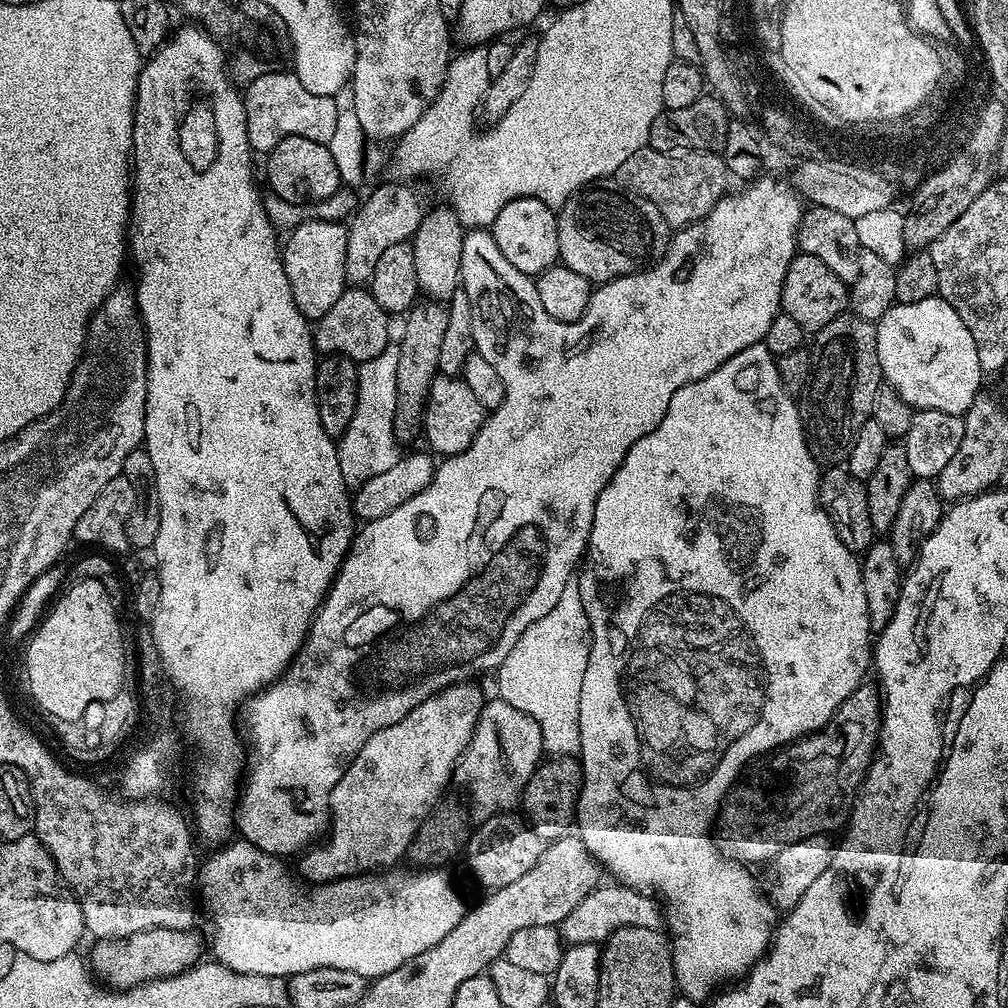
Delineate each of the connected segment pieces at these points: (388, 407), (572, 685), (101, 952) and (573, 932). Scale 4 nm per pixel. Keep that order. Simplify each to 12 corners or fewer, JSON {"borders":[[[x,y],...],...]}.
{"borders":[[[399,343],[359,365],[358,406],[338,440],[349,489],[402,457]],[[578,579],[522,630],[499,699],[545,753],[579,753],[591,645]],[[195,931],[96,940],[86,963],[112,990],[201,963]],[[600,885],[558,925],[565,945],[601,943],[626,926],[656,929],[655,897]]]}

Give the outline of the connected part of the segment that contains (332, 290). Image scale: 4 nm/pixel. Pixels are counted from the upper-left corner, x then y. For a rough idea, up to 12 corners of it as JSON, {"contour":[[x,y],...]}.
{"contour":[[305,218],[282,244],[298,310],[315,322],[346,287],[347,227]]}

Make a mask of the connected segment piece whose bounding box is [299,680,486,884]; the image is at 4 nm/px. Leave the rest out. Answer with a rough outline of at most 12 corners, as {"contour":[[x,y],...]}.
{"contour":[[486,696],[378,730],[328,799],[312,884],[384,870],[453,783]]}

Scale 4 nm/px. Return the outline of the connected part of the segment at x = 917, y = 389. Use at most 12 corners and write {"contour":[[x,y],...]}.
{"contour":[[938,294],[875,321],[883,383],[959,416],[981,395],[974,334]]}

